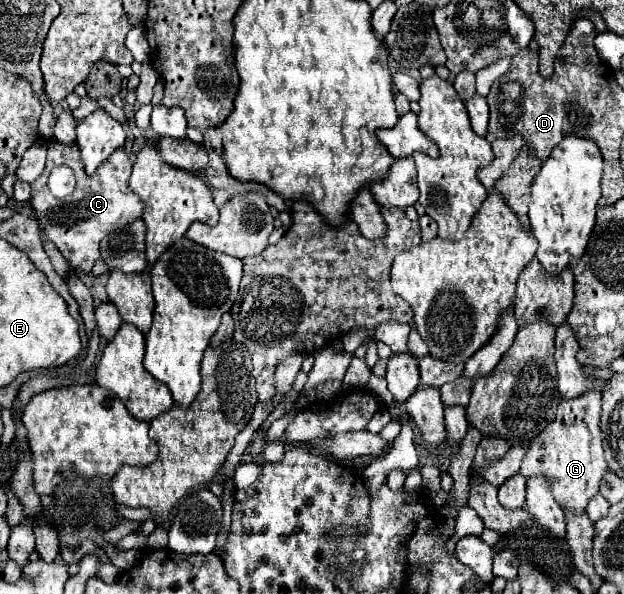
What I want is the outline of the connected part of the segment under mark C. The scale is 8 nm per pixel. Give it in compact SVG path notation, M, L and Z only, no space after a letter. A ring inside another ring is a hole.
M54 140L48 146L48 158L46 168L42 176L32 184L32 208L36 210L36 218L40 224L40 230L46 238L50 238L56 248L62 252L62 256L70 262L74 270L90 272L94 262L98 260L98 246L104 236L114 232L116 228L122 228L134 220L138 220L144 212L142 200L128 188L128 178L132 172L132 164L128 162L128 156L124 148L118 148L106 162L100 164L98 172L94 176L88 176L82 168L78 148L76 144L64 146L54 144ZM54 166L70 166L76 174L76 190L66 198L56 198L48 190L46 182Z

